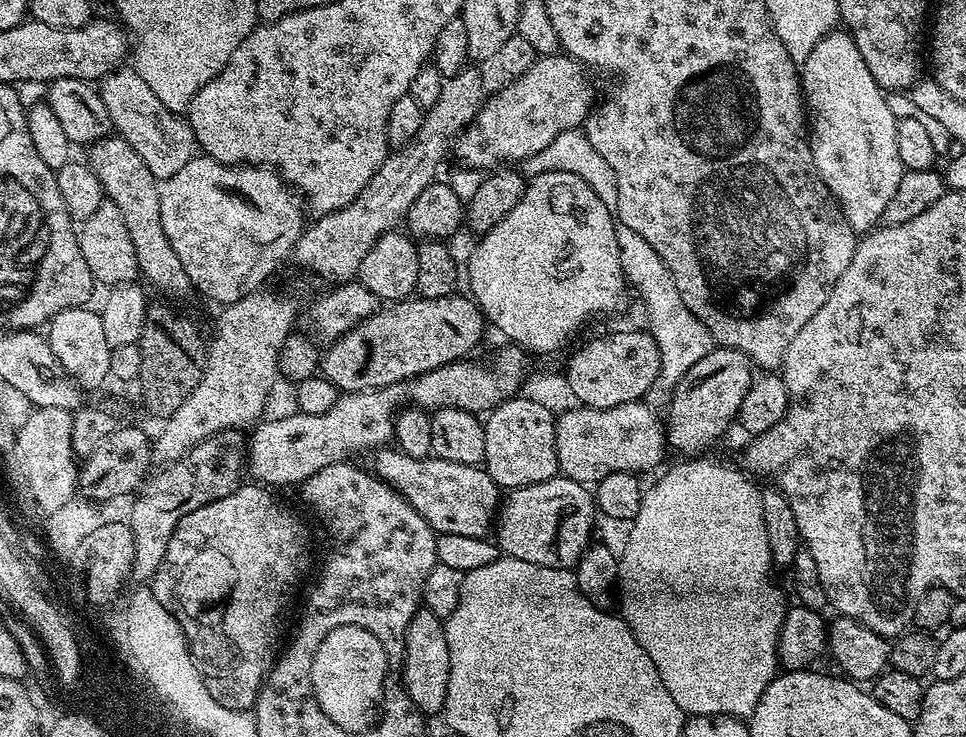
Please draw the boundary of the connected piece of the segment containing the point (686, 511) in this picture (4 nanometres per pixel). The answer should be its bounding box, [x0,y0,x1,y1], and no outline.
[618,458,786,718]

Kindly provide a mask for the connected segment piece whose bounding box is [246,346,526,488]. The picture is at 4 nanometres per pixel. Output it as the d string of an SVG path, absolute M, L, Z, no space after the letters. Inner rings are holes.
M504 346L500 353L496 356L496 361L493 364L479 364L478 361L472 360L476 358L465 358L462 360L456 361L455 364L447 364L442 366L438 370L430 370L426 374L417 376L415 380L407 381L407 383L402 384L391 384L388 388L373 388L370 392L345 392L343 394L337 395L334 406L330 406L330 410L326 410L326 414L302 414L301 412L293 411L292 416L284 416L281 420L268 420L265 419L263 422L257 423L255 427L251 429L250 439L246 444L246 468L250 473L252 471L251 479L253 481L259 482L264 486L273 486L272 484L277 484L278 487L284 488L287 484L293 484L293 486L299 486L304 483L306 478L310 478L310 474L314 474L318 470L322 470L326 466L331 464L339 464L345 458L351 457L348 456L351 452L368 452L371 453L377 448L383 448L393 439L393 421L396 419L398 409L405 403L404 399L408 399L408 402L411 402L415 407L423 410L435 410L437 408L457 408L463 412L474 412L477 414L487 414L492 411L493 408L496 408L502 401L511 400L513 396L517 395L521 391L521 384L524 383L526 377L526 369L524 370L524 360L519 356L521 353L517 351L515 347Z

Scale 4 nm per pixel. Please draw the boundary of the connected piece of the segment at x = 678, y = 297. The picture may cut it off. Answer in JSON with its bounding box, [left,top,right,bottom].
[614,223,712,386]

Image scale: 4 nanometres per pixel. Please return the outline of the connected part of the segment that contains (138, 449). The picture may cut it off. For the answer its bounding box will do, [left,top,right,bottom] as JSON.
[78,428,152,502]

